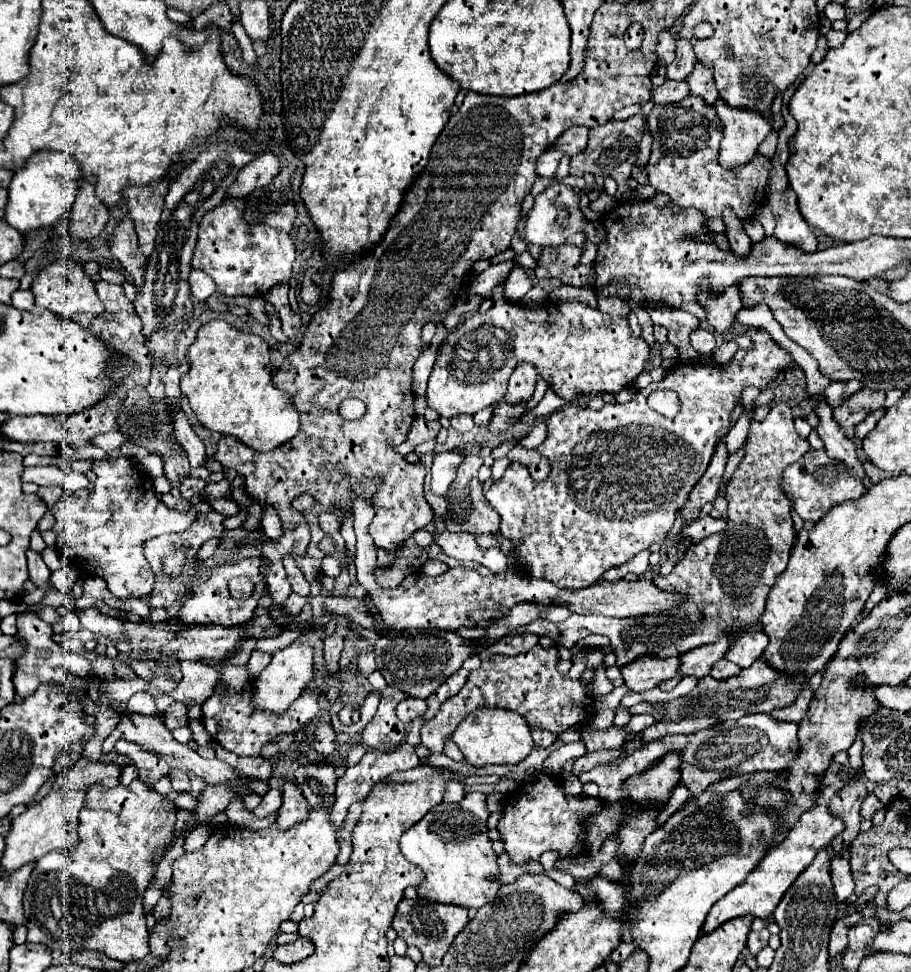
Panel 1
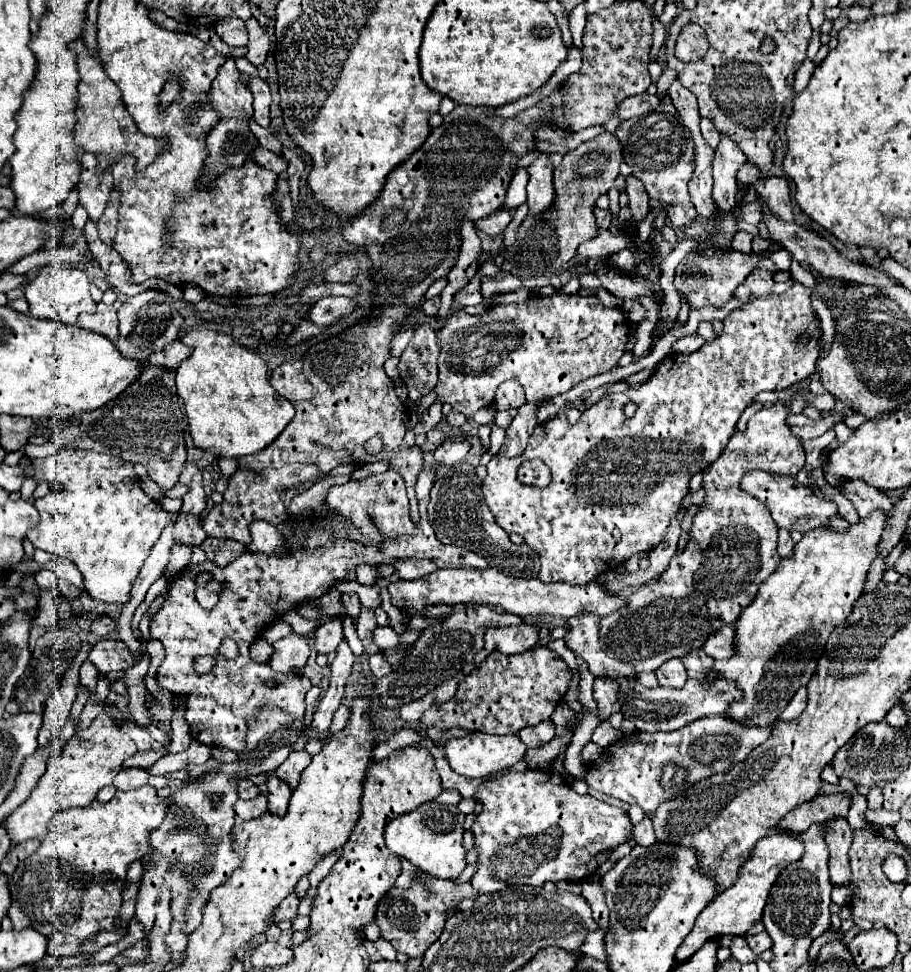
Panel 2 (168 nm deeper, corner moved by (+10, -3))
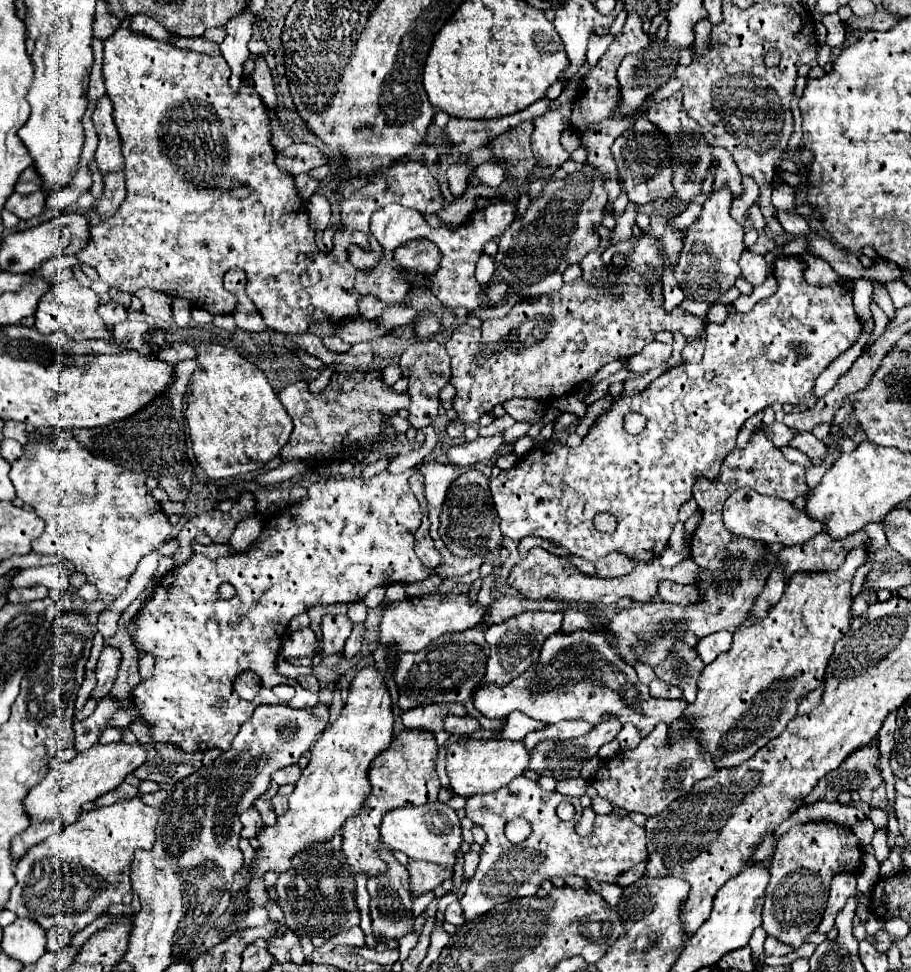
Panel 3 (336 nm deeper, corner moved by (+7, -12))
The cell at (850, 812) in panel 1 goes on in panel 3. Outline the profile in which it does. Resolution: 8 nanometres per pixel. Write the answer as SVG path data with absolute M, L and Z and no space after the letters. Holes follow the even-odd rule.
M840 872L832 878L830 884L830 898L824 912L824 918L820 922L820 932L828 934L834 928L836 914L844 908L846 900L856 892L856 874L854 872Z

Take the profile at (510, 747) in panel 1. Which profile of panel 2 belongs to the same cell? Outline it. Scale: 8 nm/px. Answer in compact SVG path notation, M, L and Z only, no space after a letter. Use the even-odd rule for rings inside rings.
M469 733L465 737L453 737L445 743L445 759L457 775L467 779L485 779L501 769L509 769L525 757L527 747L519 739L519 735L489 735L489 733Z

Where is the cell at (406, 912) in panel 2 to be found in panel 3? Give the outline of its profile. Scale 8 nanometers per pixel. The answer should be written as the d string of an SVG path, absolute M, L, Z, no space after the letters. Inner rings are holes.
M380 848L380 854L384 854L384 860L388 862L388 874L386 876L376 876L368 880L368 892L370 892L370 916L372 916L372 934L376 942L390 942L390 940L400 940L402 936L412 932L414 926L414 896L410 892L410 876L408 870L392 856L390 850Z

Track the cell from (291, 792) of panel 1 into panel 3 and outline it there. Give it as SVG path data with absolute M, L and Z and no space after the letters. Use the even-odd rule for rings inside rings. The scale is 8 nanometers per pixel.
M292 784L280 786L278 794L272 798L272 806L274 806L276 816L282 816L282 814L288 810L288 796L292 794L292 790L294 790L294 786L292 786Z

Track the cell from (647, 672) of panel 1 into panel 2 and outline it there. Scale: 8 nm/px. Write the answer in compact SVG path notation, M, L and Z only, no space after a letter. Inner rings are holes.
M595 679L593 699L597 701L597 717L599 721L607 721L613 713L619 713L619 701L613 679Z

